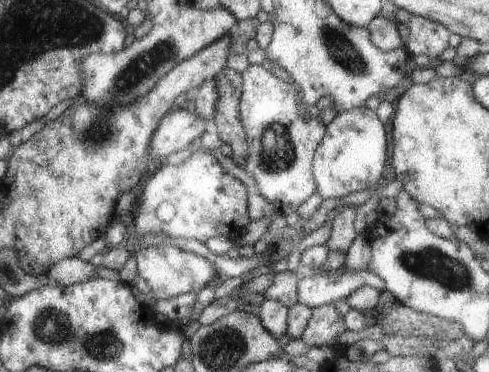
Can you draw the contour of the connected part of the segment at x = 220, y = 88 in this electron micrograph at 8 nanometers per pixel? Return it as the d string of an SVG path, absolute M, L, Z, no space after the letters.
M223 66L213 81L215 81L215 89L217 89L217 101L215 101L211 129L216 132L222 143L229 145L231 161L240 166L241 159L247 153L247 143L245 143L245 135L237 109L241 75L239 72Z

